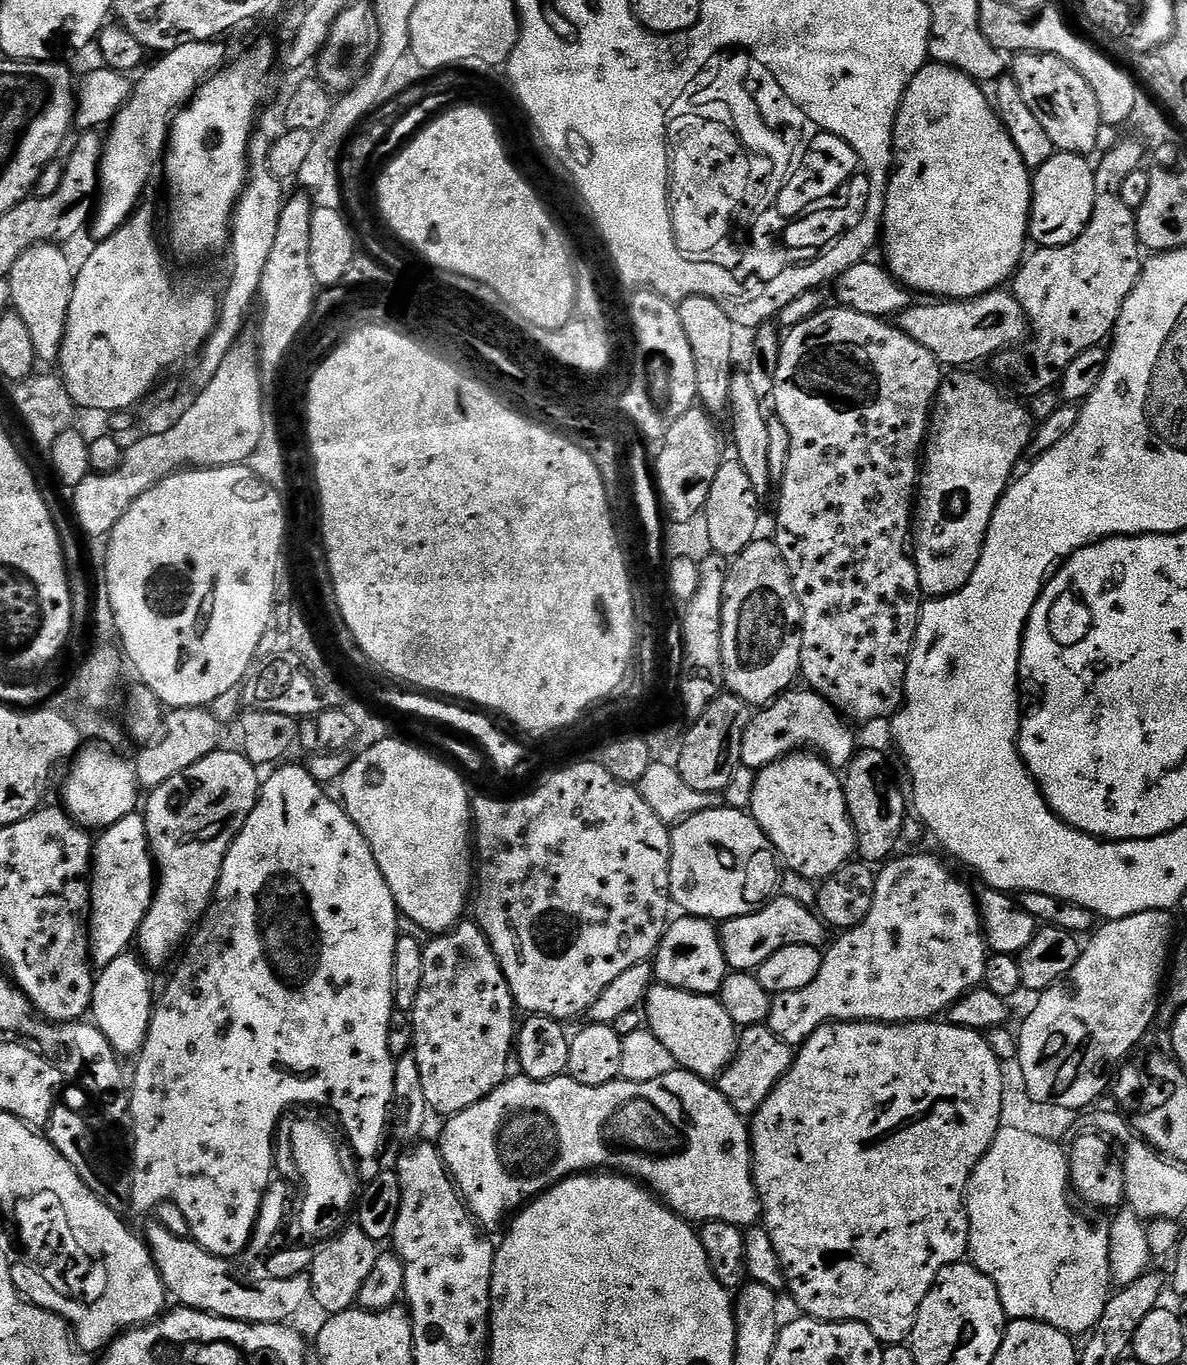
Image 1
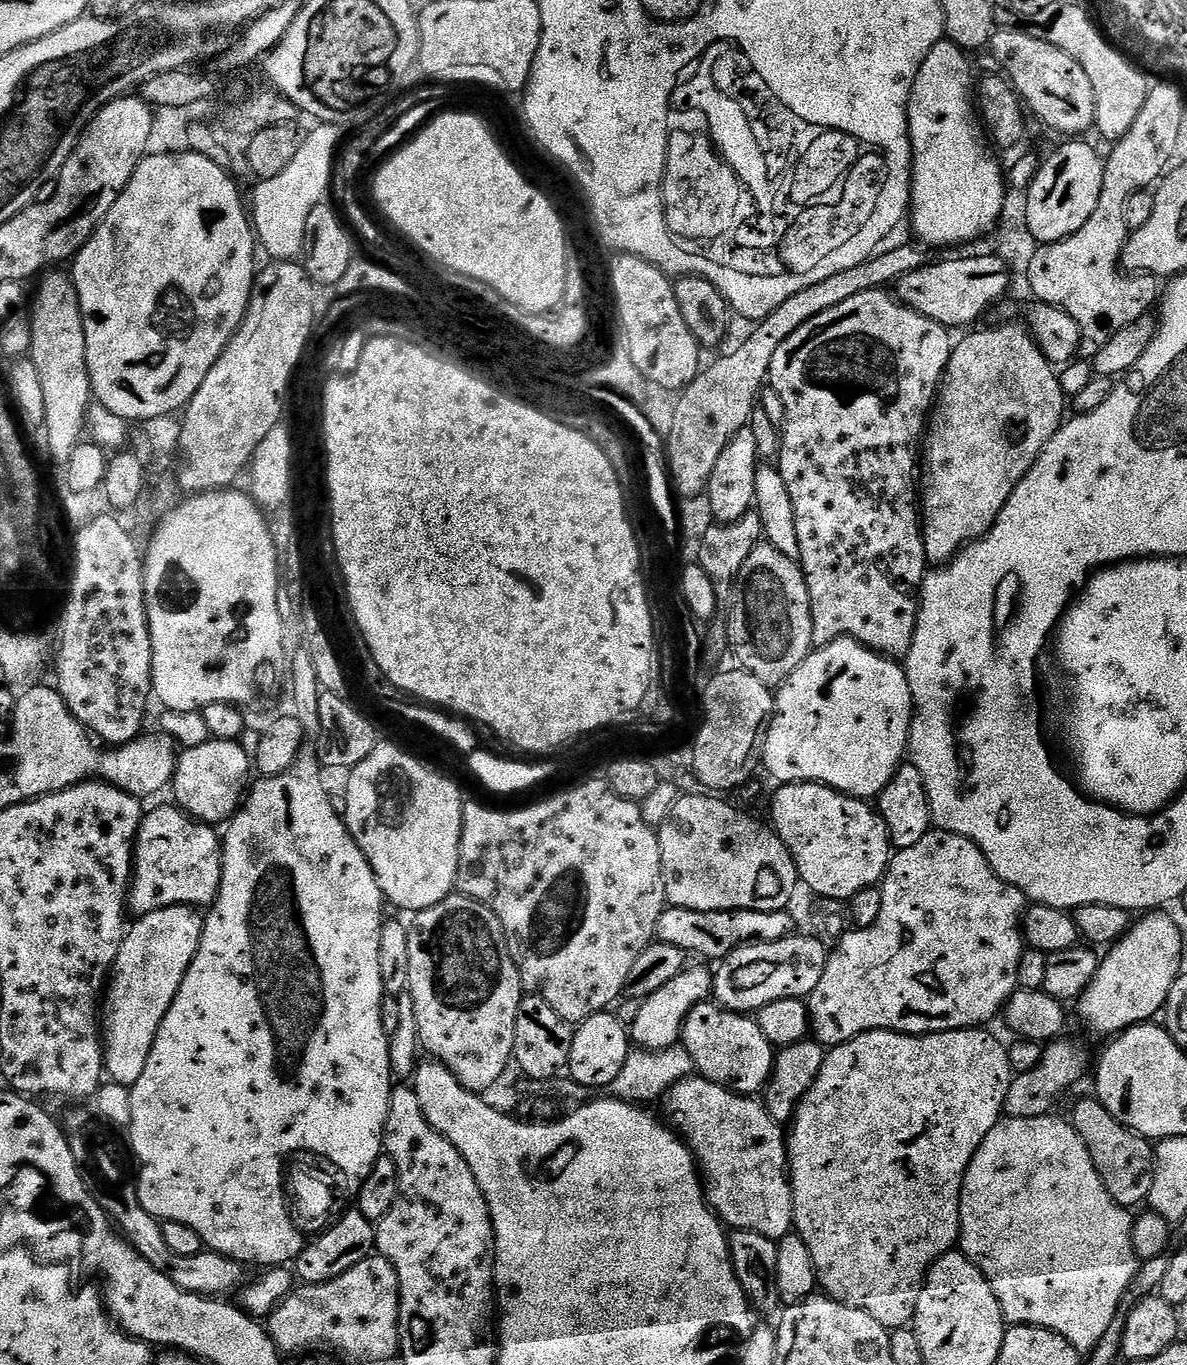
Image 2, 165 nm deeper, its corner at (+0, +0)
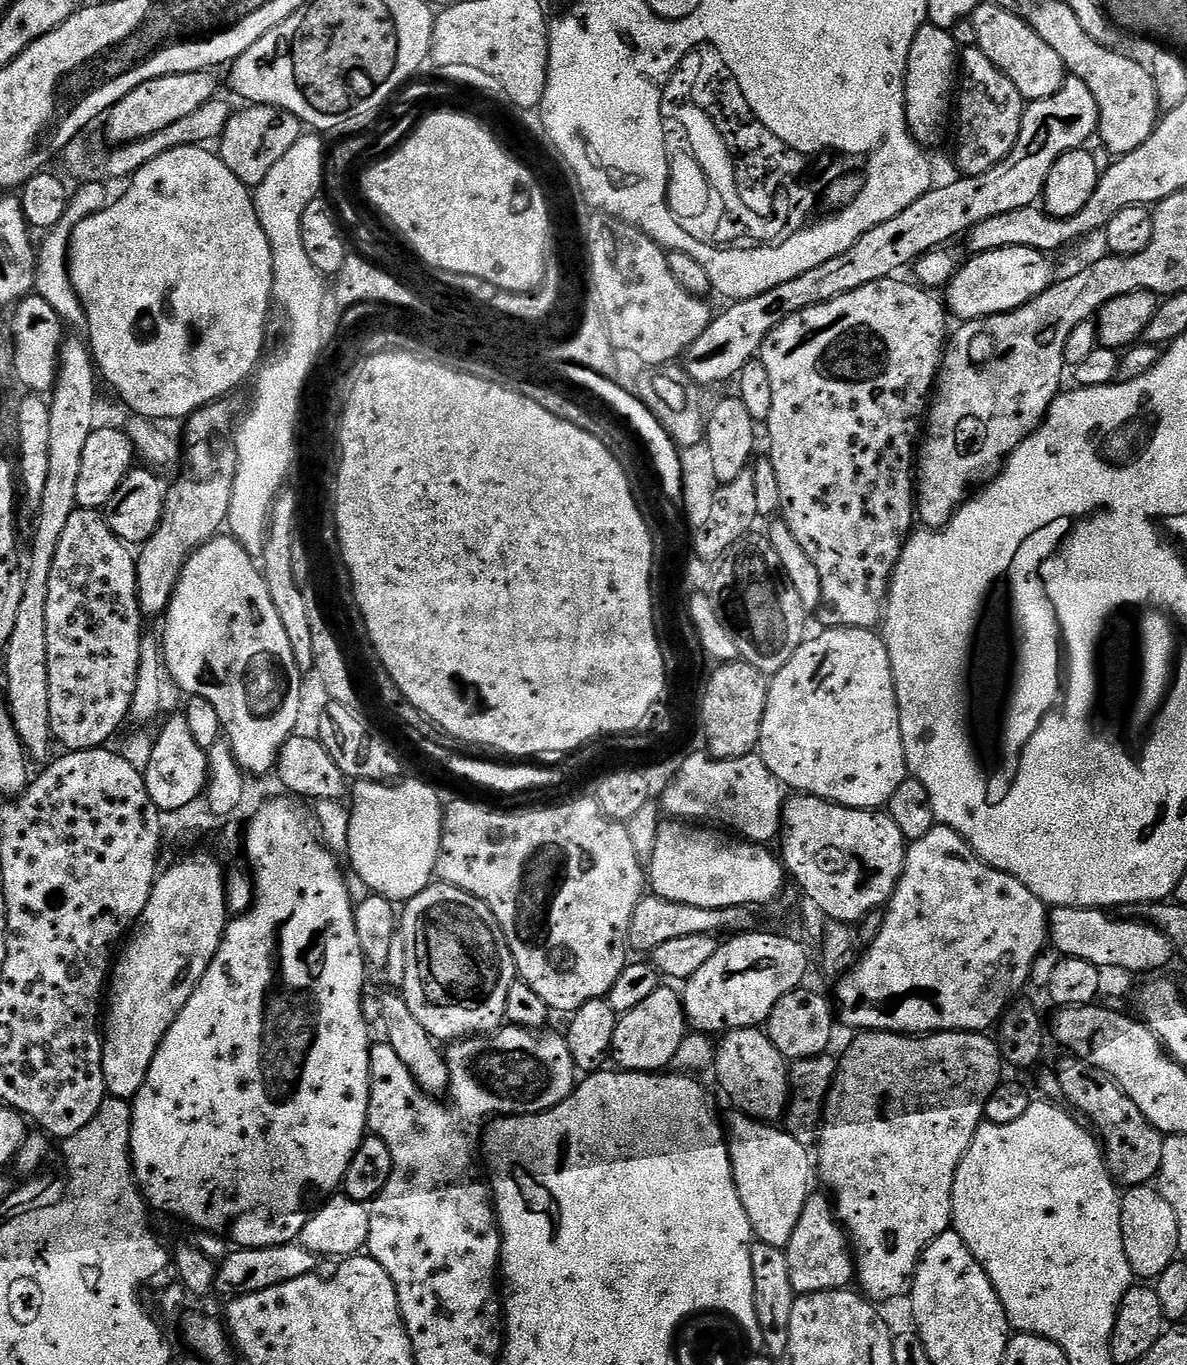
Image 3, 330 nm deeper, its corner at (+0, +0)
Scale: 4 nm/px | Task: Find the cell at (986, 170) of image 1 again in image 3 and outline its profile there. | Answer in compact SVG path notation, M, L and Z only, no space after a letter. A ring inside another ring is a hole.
M925 22L918 30L910 46L904 97L906 98L906 118L912 136L925 149L932 150L935 144L944 140L944 127L948 115L954 112L954 93L958 88L958 45L951 31Z

